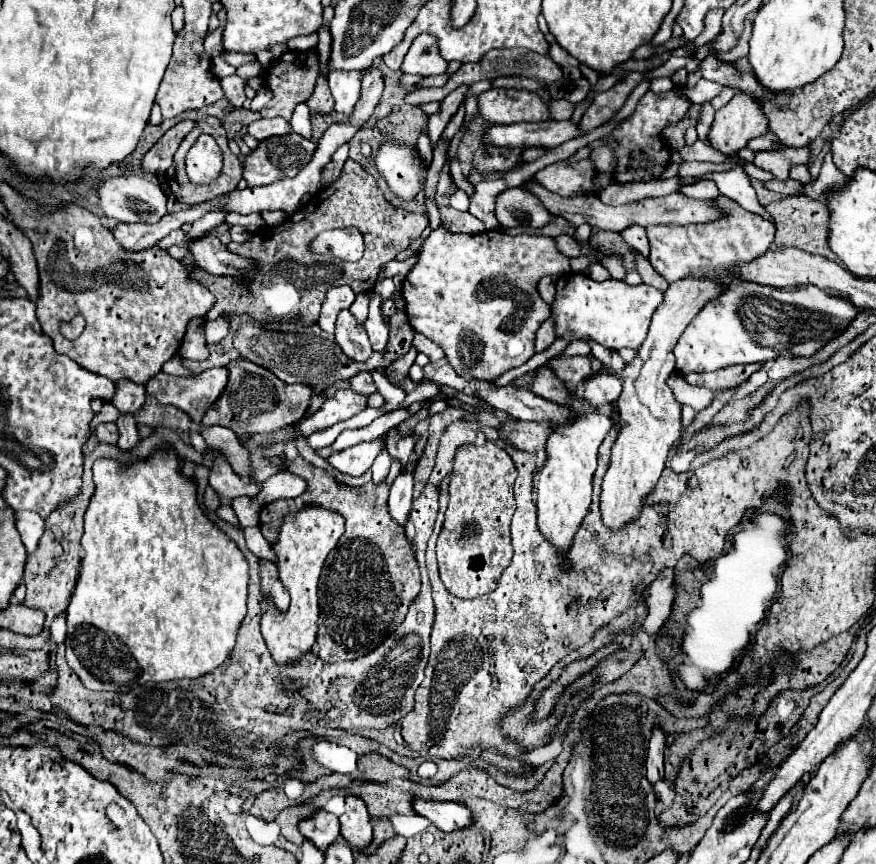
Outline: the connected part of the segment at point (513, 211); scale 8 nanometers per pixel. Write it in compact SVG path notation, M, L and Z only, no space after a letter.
M510 187L496 195L496 217L502 227L544 227L550 223L550 213L540 199L522 187Z

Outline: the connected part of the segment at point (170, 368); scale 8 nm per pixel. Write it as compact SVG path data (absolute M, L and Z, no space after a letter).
M176 355L176 357L172 357L168 363L164 363L164 367L162 367L162 371L164 373L168 373L168 375L192 375L188 369L184 369L182 367L182 363L180 363L180 357Z

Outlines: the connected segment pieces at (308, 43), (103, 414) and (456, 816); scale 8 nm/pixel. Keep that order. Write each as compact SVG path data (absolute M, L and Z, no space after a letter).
M314 33L314 35L304 35L304 37L296 37L296 39L290 39L286 45L288 45L288 49L290 49L290 51L316 49L316 47L318 47L318 33Z
M102 403L102 409L94 415L94 419L90 421L90 429L94 431L94 427L98 425L98 423L106 423L106 421L116 421L118 417L118 411L116 411L116 407L112 405L112 403Z
M412 799L412 807L418 815L432 821L442 831L454 831L472 823L472 813L462 803L434 803L430 799Z

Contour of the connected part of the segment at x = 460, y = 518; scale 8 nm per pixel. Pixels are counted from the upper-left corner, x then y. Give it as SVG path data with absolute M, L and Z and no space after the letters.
M494 441L458 447L450 475L450 501L436 543L440 579L452 595L472 599L492 591L500 573L510 565L510 519L516 509L512 495L514 481L514 461Z

